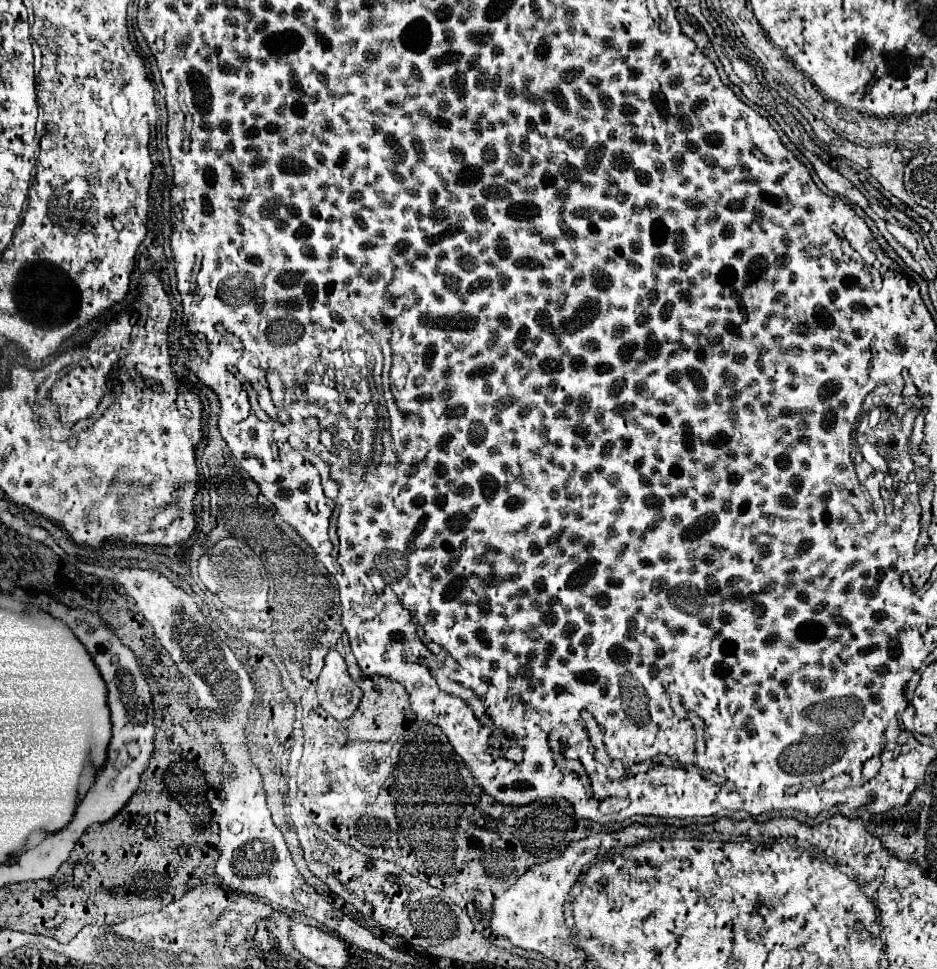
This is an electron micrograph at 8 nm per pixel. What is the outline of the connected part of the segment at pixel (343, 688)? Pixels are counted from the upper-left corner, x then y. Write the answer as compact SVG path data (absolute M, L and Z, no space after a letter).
M329 651L325 667L317 679L319 705L337 721L347 721L359 707L361 689L347 673L347 665L337 651Z

